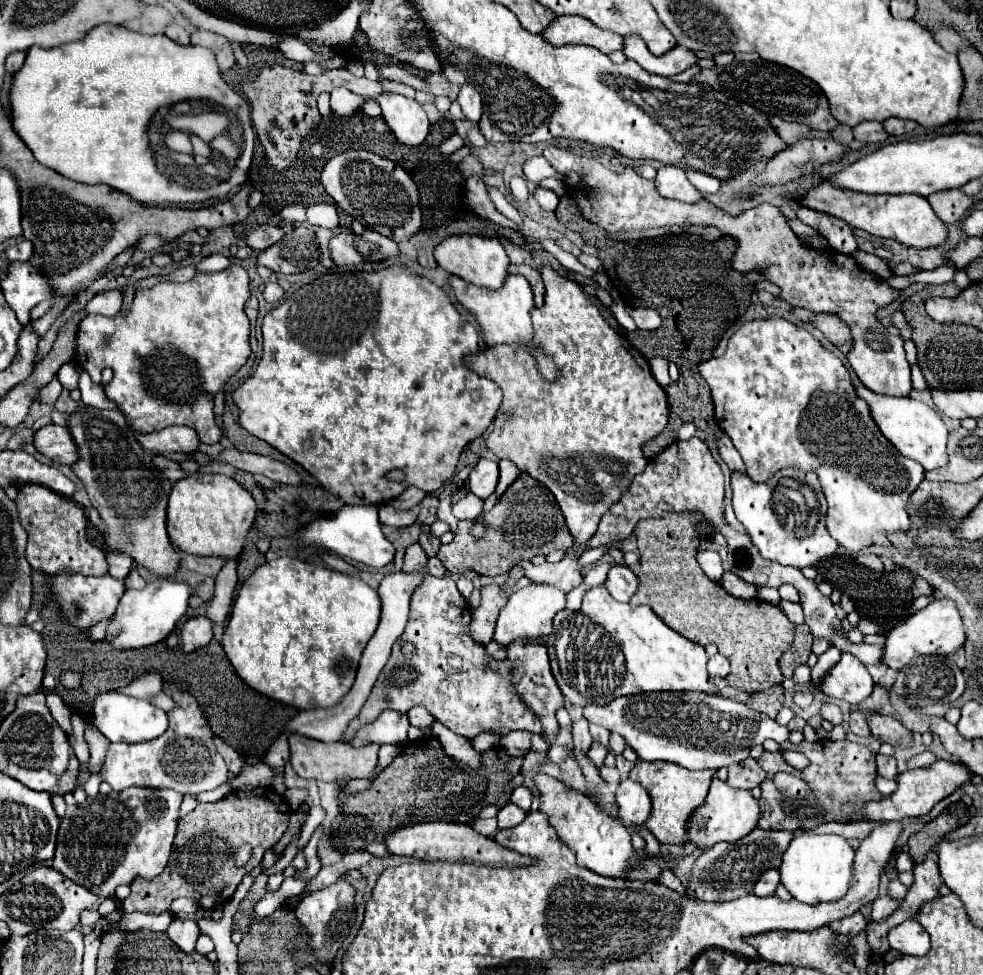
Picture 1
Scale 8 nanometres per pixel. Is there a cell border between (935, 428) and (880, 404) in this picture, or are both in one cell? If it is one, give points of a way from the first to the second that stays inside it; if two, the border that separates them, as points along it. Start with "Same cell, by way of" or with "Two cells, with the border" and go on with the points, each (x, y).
Same cell, by way of (908, 416)

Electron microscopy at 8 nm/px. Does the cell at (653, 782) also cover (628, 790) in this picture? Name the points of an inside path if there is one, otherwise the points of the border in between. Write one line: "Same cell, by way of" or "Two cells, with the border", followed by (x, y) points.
Two cells, with the border (628, 778), (631, 781), (640, 783), (651, 796), (651, 814), (645, 821), (644, 826)

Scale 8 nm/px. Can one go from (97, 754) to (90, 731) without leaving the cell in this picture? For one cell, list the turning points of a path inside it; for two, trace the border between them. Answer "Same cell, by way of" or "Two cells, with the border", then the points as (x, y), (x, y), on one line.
Same cell, by way of (98, 743)

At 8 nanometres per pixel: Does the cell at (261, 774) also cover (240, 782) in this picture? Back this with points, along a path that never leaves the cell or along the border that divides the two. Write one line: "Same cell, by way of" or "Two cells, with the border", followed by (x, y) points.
Same cell, by way of (250, 778)

